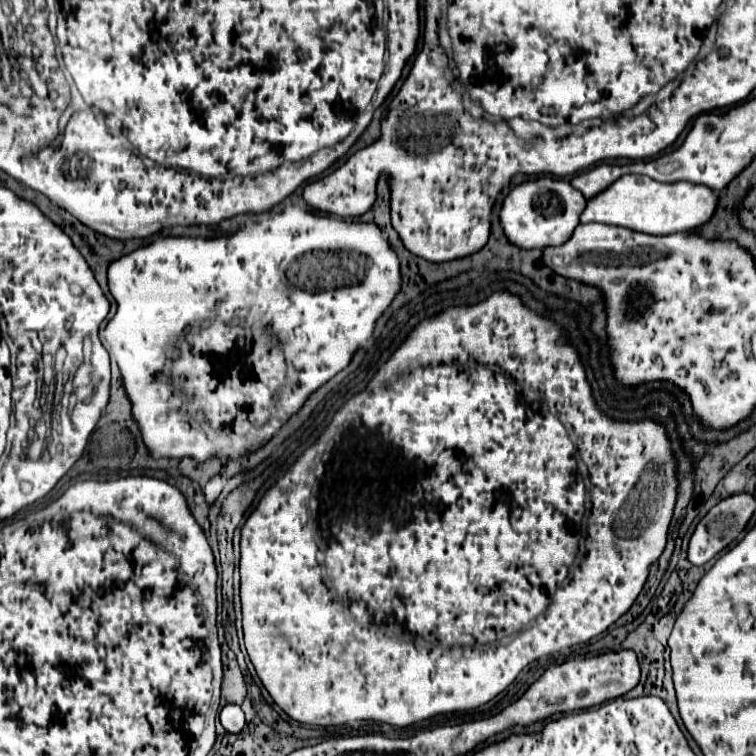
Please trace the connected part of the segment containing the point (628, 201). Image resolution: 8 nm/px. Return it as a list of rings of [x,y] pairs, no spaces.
[[[624,175],[616,179],[608,189],[588,199],[580,223],[606,223],[626,227],[648,235],[672,235],[694,227],[700,227],[712,217],[716,209],[716,193],[704,185],[694,183],[660,183],[646,175]]]

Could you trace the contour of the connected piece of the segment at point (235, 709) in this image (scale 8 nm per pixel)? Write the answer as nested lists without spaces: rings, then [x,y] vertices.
[[[226,705],[220,711],[220,723],[228,733],[240,733],[244,729],[244,711],[240,705]]]

